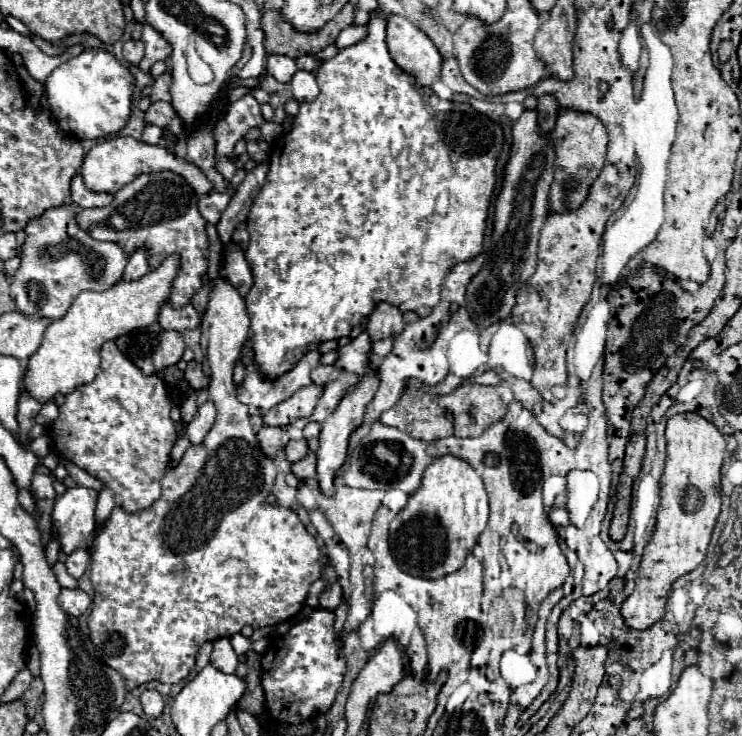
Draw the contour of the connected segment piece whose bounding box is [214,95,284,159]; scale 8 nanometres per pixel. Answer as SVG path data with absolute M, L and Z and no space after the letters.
M244 95L242 99L230 105L228 115L214 129L216 159L220 157L234 159L236 141L242 139L252 127L258 127L262 133L262 139L268 143L273 143L279 135L284 133L281 125L266 121L260 115L260 105L252 95Z

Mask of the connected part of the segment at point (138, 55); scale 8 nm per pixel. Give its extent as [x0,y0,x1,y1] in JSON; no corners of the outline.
[122,39,144,65]

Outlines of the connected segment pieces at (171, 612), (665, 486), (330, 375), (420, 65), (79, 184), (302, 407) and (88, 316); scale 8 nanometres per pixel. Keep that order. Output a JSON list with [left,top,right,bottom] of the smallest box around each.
[[90,277,322,691],[620,413,726,629],[312,365,338,385],[388,15,442,87],[72,173,112,207],[264,385,322,427],[22,255,178,403]]

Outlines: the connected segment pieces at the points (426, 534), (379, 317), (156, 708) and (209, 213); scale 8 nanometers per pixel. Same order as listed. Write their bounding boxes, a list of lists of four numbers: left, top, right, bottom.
[[390,455,488,579],[366,303,404,341],[140,689,164,717],[200,191,230,225]]

